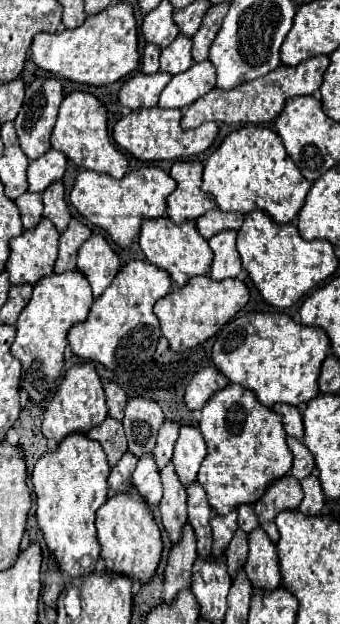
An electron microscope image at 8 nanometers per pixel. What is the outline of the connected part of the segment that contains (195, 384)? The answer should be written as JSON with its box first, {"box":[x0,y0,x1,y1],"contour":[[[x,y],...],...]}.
{"box":[184,364,228,410],"contour":[[[212,364],[210,366],[204,366],[204,368],[200,368],[194,374],[194,378],[190,380],[190,384],[186,386],[186,394],[184,394],[186,406],[190,410],[200,410],[204,406],[204,402],[216,390],[222,390],[226,386],[228,386],[228,378],[222,376],[218,368],[214,368]]]}

